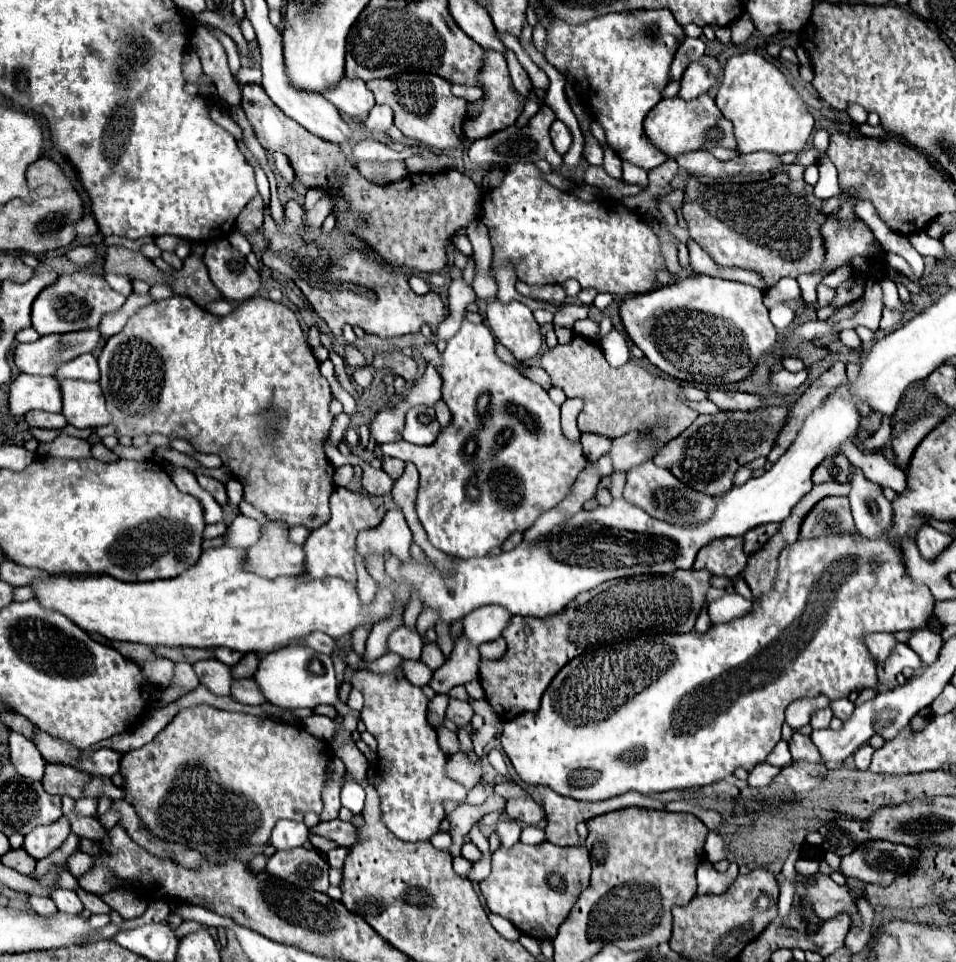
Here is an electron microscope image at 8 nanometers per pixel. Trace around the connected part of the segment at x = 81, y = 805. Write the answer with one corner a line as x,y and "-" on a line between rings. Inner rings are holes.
81,798
75,802
75,812
82,816
95,816
98,808
98,800
95,798

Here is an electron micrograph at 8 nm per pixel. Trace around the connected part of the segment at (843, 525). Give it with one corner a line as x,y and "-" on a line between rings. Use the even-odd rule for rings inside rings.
825,497
821,499
801,523
801,539
815,539
821,535
851,533
859,535
851,517
847,497

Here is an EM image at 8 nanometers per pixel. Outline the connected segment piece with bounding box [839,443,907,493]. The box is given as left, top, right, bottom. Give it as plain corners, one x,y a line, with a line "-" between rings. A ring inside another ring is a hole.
843,445
839,449
855,467
861,467
863,475
881,487
891,487
895,493
903,493
907,489
905,471
887,461
881,453
865,453
857,445

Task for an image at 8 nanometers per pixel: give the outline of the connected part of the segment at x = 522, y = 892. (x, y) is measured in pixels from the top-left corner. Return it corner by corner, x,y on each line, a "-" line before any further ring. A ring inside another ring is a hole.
549,841
539,845
515,843
493,853
493,871
481,881
481,893
491,913
509,919
533,939
555,939
559,925
569,917
577,897
589,887
589,851
585,845
559,847

